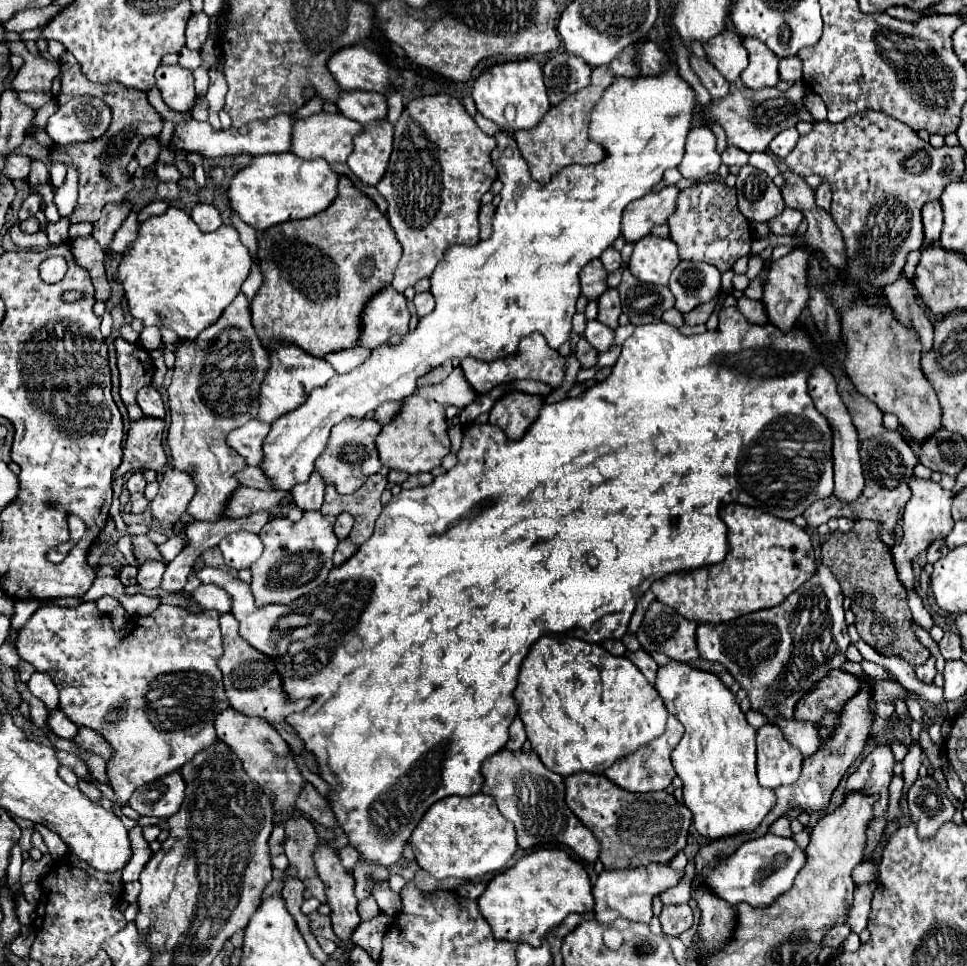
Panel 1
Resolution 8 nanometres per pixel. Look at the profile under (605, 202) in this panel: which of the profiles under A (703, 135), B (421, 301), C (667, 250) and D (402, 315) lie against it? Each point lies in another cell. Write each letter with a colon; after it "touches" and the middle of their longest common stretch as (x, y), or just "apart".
A: touches (684, 145)
B: touches (435, 304)
C: apart
D: touches (380, 344)

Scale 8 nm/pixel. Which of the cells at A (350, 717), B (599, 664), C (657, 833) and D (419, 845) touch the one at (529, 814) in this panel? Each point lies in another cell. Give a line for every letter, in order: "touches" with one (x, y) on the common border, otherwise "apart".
A: touches (481, 765)
B: touches (545, 765)
C: touches (580, 820)
D: touches (503, 815)

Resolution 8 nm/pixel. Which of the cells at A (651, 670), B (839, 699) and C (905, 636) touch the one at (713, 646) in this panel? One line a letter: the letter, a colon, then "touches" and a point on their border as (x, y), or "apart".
A: apart
B: touches (812, 689)
C: touches (835, 578)

